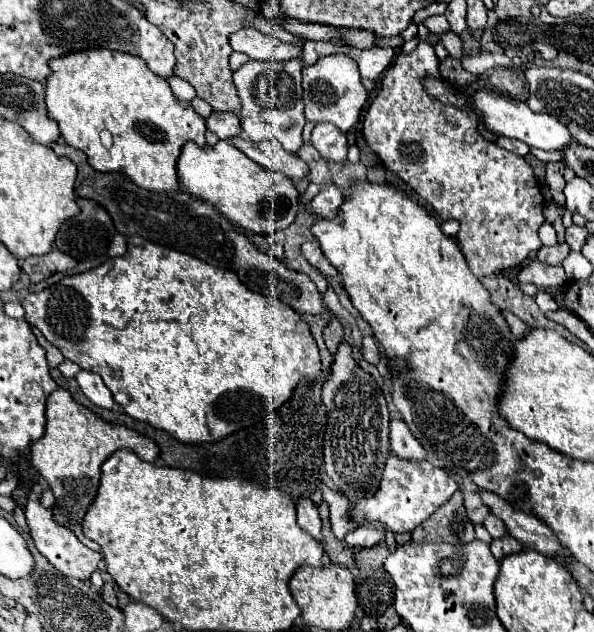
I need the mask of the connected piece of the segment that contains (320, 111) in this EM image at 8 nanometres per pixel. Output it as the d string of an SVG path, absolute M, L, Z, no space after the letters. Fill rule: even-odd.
M330 54L320 58L312 66L302 68L302 88L304 88L304 104L306 104L306 120L312 122L332 122L342 132L348 132L368 100L368 90L362 86L358 66L354 66L352 58L344 54Z

